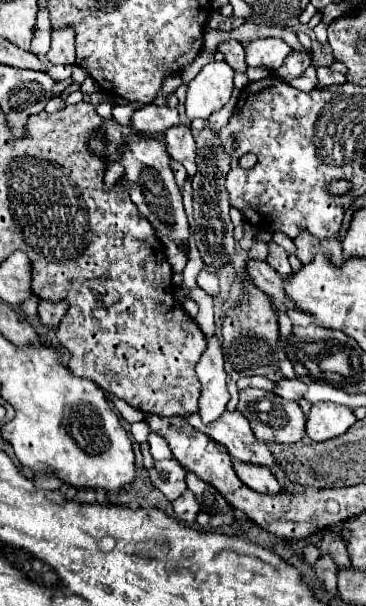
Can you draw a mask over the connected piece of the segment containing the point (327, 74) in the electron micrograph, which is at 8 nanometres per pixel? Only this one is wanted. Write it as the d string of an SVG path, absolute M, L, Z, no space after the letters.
M316 68L318 72L318 86L332 86L332 84L344 84L346 76L340 72L334 72L330 68Z

